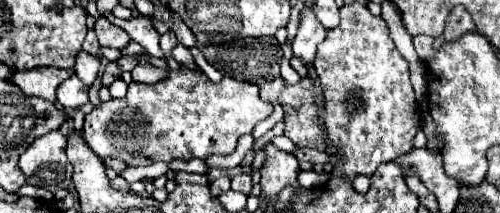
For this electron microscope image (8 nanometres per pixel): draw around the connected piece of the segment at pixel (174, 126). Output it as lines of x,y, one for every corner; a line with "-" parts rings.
182,68
180,72
170,72
168,78
156,84
142,84
132,82
128,86
128,94
120,100
112,98
108,102
98,104
84,120
84,140
86,144
98,154
98,158
118,158
128,166
146,166
152,162
166,162
172,160
192,160
192,158
208,158
212,154
232,154
236,150
236,142
242,134
250,134
252,128
266,120
272,114
272,104
266,104
258,96
258,86
234,80
224,76
220,84
210,82
202,72
192,72

